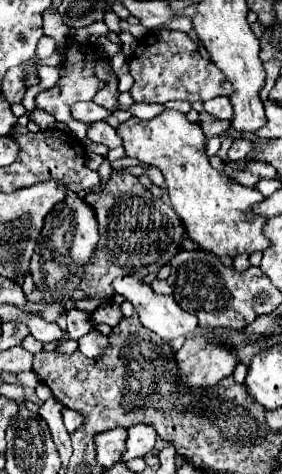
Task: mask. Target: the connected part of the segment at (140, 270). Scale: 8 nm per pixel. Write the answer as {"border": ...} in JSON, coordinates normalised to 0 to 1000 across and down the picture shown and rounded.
{"border":[[[404,363],[355,405],[319,405],[298,414],[298,422],[312,422],[340,447],[355,481],[340,532],[298,561],[298,586],[284,599],[284,612],[319,620],[319,629],[390,633],[404,624],[397,591],[411,582],[454,578],[511,586],[525,578],[553,578],[560,565],[624,536],[652,477],[582,422],[539,414],[539,405],[496,388],[489,371],[454,363]]]}

